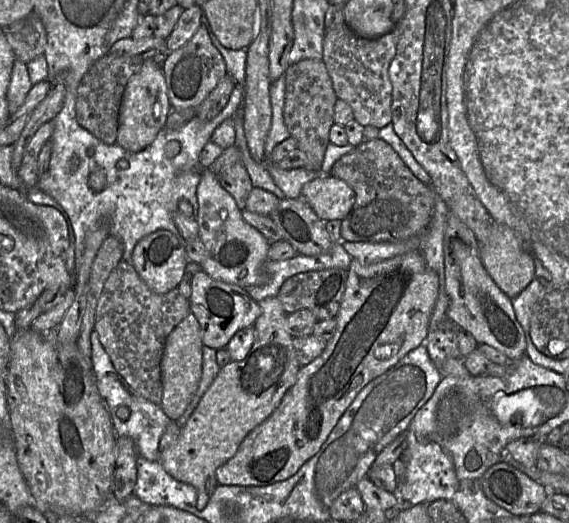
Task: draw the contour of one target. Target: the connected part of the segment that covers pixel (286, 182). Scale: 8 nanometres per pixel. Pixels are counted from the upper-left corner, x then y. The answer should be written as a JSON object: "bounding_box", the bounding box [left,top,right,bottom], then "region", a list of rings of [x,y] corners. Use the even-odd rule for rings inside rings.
{"bounding_box":[264,153,320,199],"region":[[[265,153],[264,163],[275,184],[283,191],[285,198],[299,199],[305,183],[315,178],[320,172],[313,172],[304,167],[292,170],[281,169],[277,164],[270,163],[268,158],[271,153]]]}

